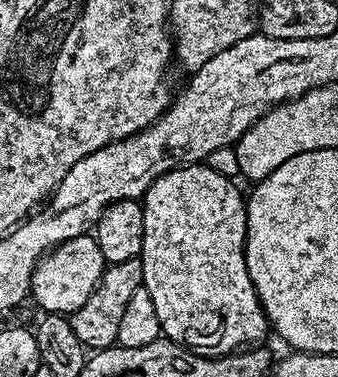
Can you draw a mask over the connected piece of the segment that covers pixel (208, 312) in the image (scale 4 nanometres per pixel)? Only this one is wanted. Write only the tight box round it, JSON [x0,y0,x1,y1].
[140,163,268,357]

